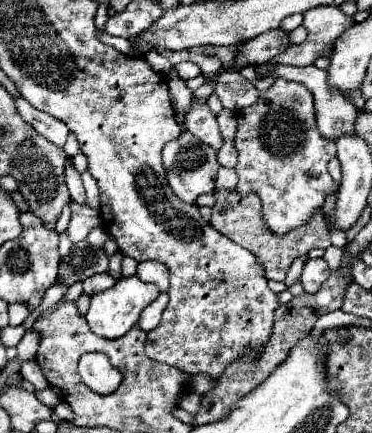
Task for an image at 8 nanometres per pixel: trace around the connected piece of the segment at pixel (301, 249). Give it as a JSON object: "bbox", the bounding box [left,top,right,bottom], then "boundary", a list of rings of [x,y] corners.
{"bbox":[209,189,331,281],"boundary":[[[215,189],[213,195],[217,201],[211,207],[213,213],[209,223],[221,235],[229,237],[243,249],[251,251],[251,255],[255,255],[255,259],[259,259],[259,263],[263,265],[265,279],[285,281],[285,275],[297,257],[305,255],[311,249],[327,249],[331,245],[323,213],[313,215],[303,227],[297,227],[295,231],[289,231],[287,235],[271,235],[271,231],[267,231],[267,225],[263,223],[263,213],[261,213],[263,209],[257,195],[239,195],[237,191],[219,191],[219,189]]]}

